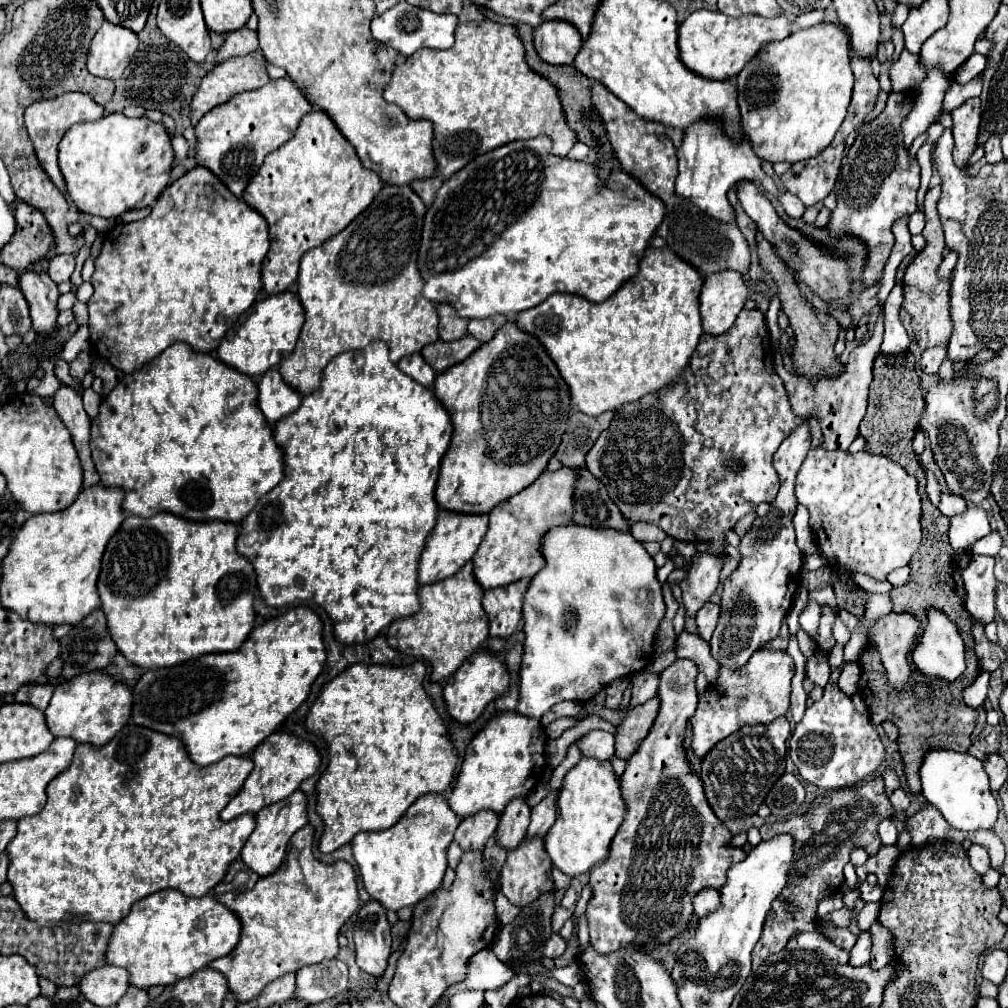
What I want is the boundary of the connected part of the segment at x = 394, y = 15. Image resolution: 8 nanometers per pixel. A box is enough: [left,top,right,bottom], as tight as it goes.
[372,3,458,55]

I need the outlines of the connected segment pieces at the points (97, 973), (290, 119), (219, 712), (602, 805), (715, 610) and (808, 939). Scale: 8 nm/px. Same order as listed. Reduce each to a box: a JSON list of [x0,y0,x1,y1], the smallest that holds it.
[[78,965,130,1007],[196,77,312,197],[132,607,326,765],[544,757,626,877],[696,601,720,639],[784,931,850,965]]

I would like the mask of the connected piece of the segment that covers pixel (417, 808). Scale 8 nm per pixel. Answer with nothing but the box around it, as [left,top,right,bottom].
[352,795,460,911]

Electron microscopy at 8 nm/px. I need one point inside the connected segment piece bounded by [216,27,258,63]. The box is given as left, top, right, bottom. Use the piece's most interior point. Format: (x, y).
(244, 41)

